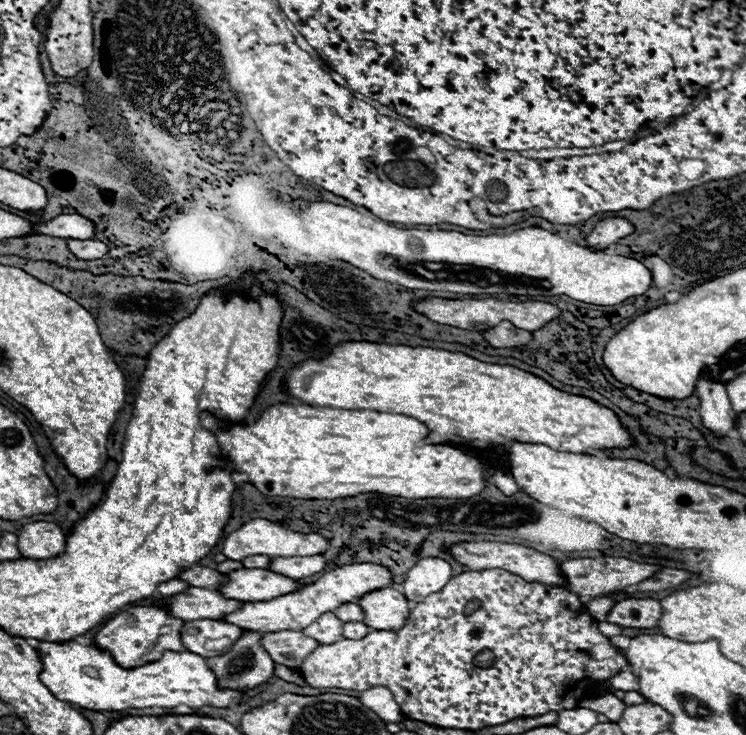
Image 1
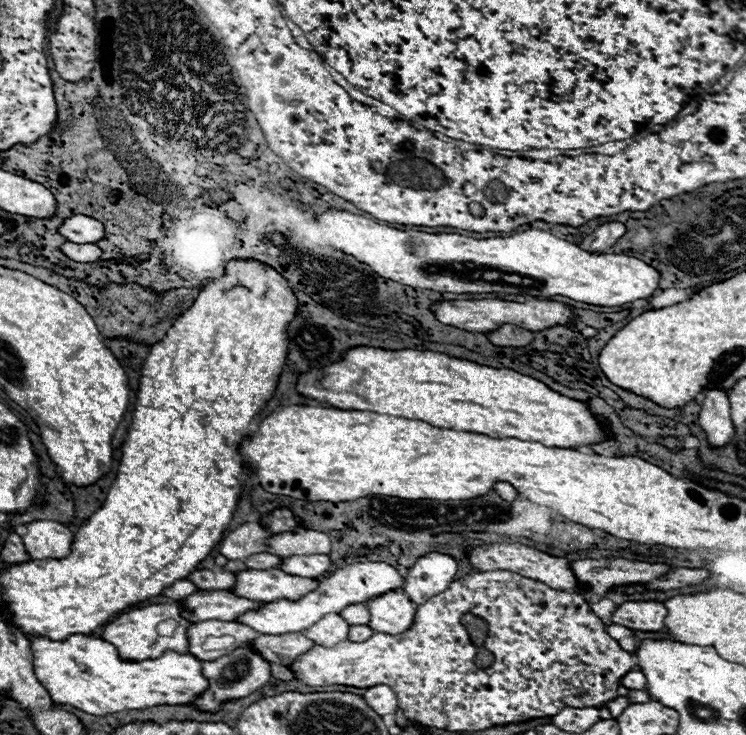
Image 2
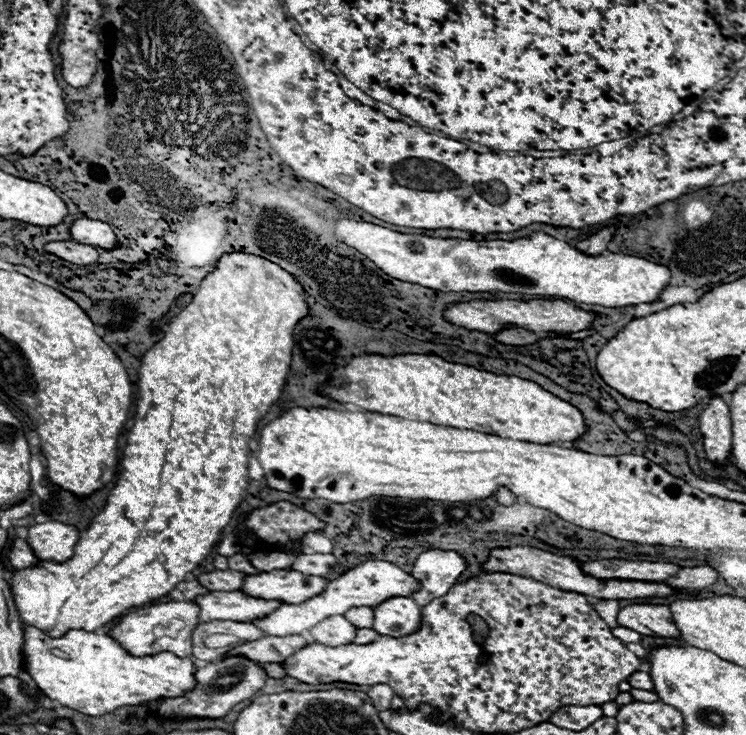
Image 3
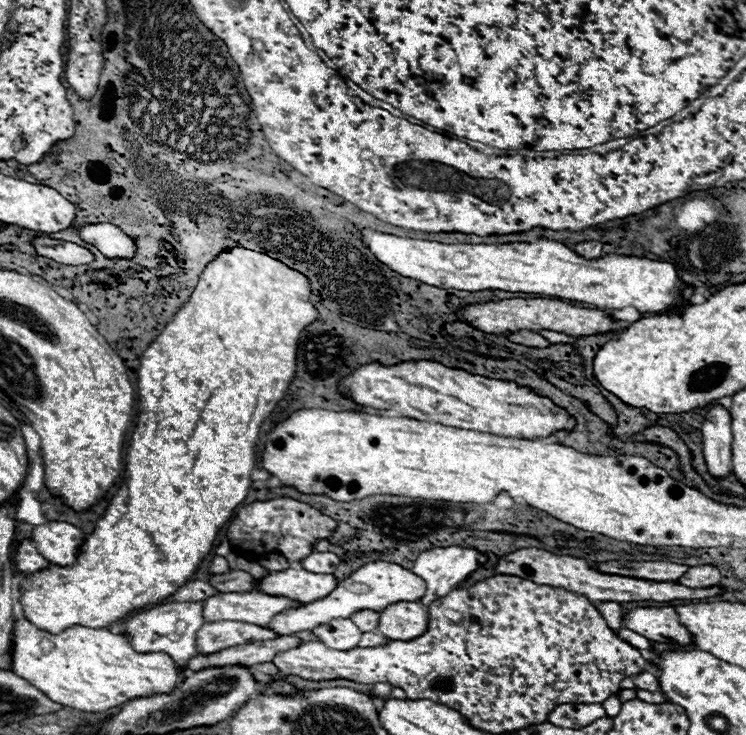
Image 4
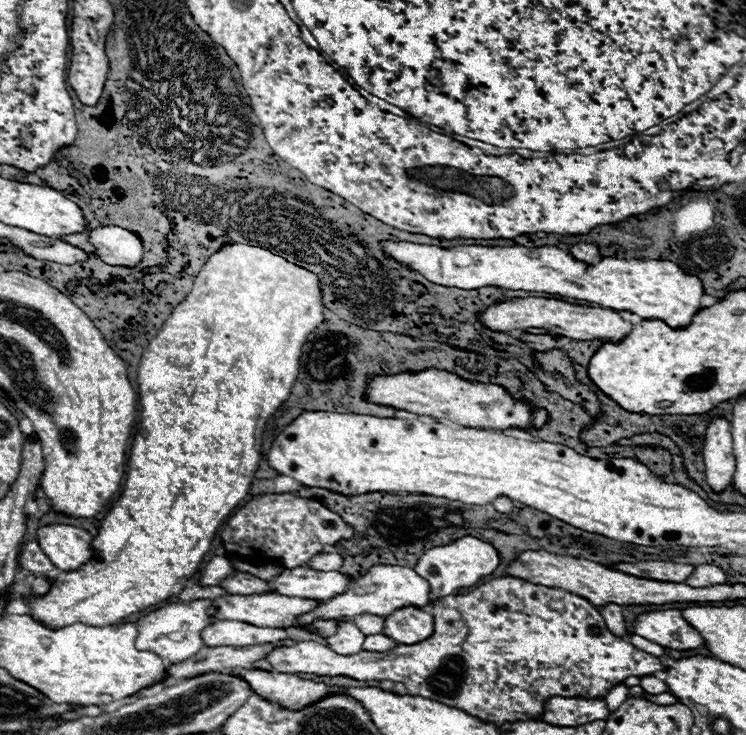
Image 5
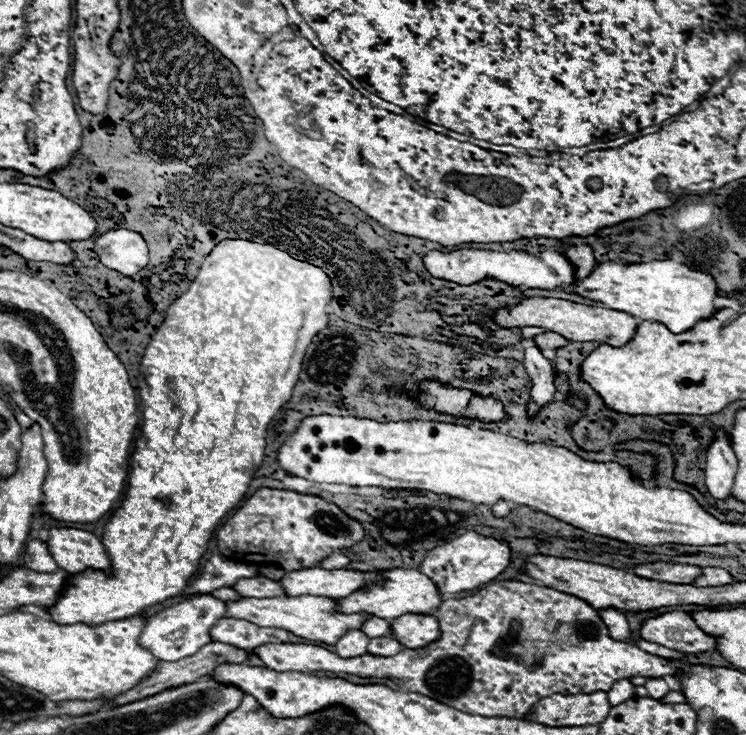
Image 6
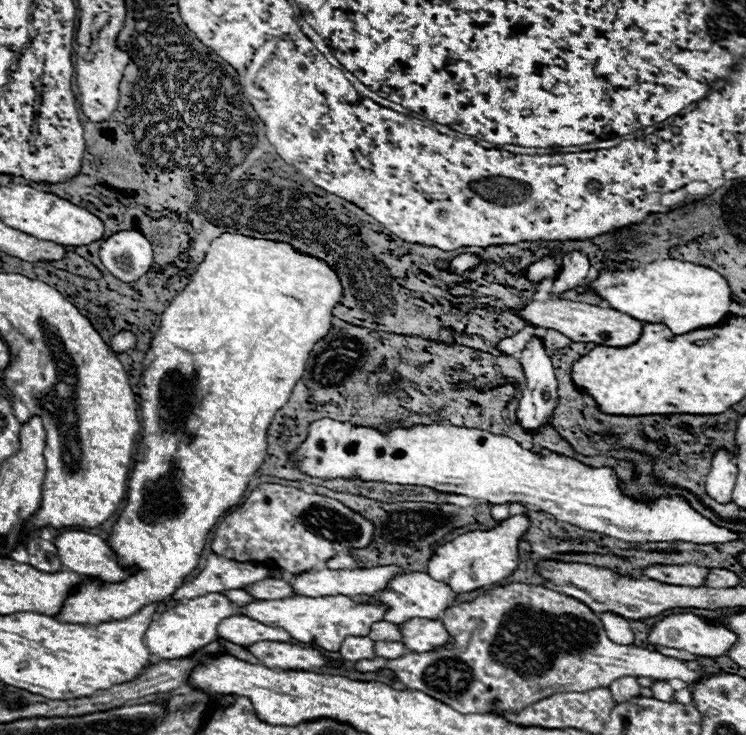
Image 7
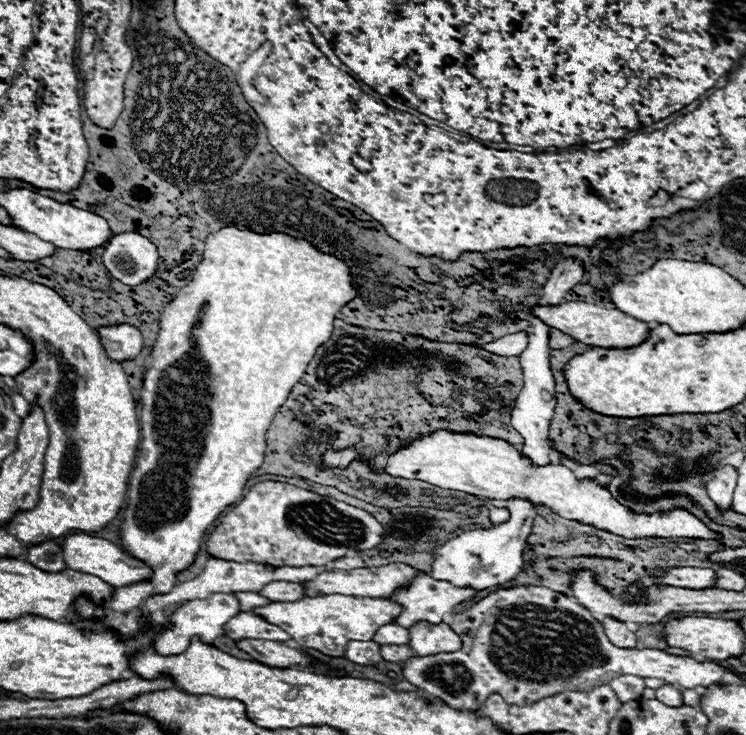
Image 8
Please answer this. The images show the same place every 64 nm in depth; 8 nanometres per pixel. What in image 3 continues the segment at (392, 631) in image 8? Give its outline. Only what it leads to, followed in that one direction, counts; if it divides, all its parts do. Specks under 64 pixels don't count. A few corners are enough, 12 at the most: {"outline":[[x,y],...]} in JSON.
{"outline":[[352,608],[344,614],[356,628],[372,628],[370,608]]}

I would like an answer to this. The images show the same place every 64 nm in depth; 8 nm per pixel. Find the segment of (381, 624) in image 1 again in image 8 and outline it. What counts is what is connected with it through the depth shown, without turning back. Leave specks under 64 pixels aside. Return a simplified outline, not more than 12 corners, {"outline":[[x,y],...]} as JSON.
{"outline":[[418,622],[408,646],[418,656],[462,646],[448,624]]}

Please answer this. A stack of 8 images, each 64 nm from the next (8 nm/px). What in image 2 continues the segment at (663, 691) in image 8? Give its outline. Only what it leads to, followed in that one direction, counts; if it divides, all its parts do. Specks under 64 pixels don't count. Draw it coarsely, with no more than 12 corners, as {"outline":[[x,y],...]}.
{"outline":[[628,672],[620,678],[620,686],[644,690],[646,678],[642,672]]}

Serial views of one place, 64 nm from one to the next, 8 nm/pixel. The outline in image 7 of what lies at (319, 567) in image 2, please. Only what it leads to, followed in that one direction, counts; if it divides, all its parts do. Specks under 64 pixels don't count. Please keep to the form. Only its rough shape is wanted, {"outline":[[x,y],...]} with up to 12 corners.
{"outline":[[336,556],[324,566],[330,570],[352,570],[356,560],[352,556]]}

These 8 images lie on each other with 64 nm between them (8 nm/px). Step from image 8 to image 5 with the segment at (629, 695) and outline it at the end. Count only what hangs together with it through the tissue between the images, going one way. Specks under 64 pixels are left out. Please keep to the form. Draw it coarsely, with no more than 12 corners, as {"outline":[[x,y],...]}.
{"outline":[[624,684],[616,686],[608,694],[606,706],[614,712],[626,698],[628,688]]}

